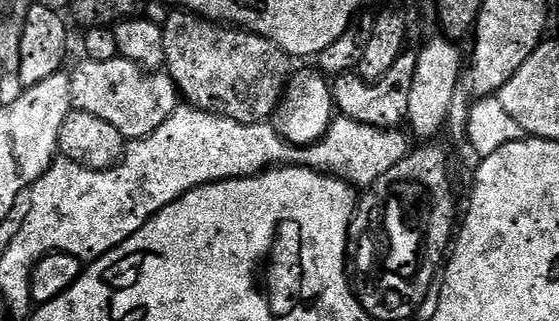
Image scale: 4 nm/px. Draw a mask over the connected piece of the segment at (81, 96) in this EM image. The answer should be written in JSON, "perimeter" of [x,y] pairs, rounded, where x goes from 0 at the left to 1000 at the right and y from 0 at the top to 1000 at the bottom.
{"perimeter":[[[216,174],[186,190],[143,190],[136,215],[125,218],[129,343],[152,346],[159,358],[174,358],[174,371],[188,371],[188,383],[209,396],[229,442],[274,421],[274,408],[311,358],[324,324],[320,277],[297,221],[259,218]]]}

